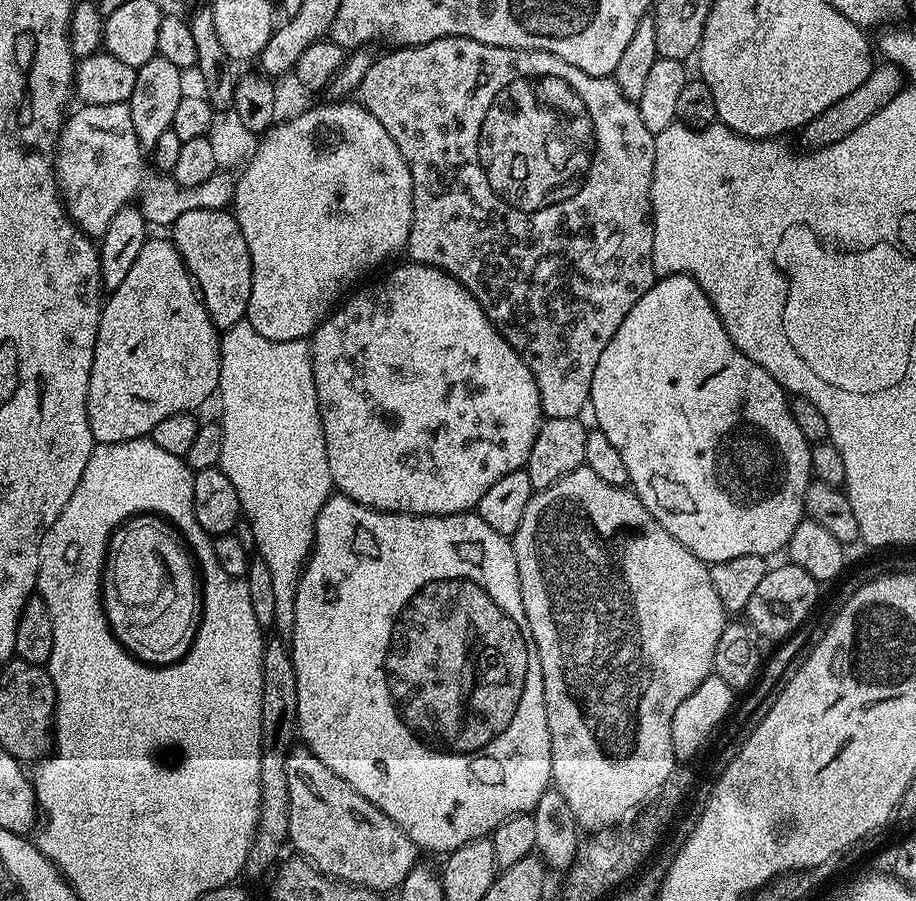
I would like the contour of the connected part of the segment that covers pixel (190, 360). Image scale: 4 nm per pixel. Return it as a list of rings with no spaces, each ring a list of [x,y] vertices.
[[[149,238],[138,253],[138,259],[134,266],[126,274],[122,286],[111,289],[112,296],[103,301],[100,309],[100,325],[94,342],[94,362],[90,370],[90,382],[88,383],[88,421],[92,431],[92,439],[96,444],[117,444],[127,440],[138,440],[147,437],[162,422],[162,418],[170,418],[170,414],[182,414],[183,412],[195,413],[208,399],[213,399],[214,393],[220,387],[220,338],[221,333],[213,324],[210,314],[206,310],[204,301],[200,299],[199,292],[192,275],[188,273],[188,267],[184,265],[184,259],[178,254],[175,244],[171,239],[156,240]]]

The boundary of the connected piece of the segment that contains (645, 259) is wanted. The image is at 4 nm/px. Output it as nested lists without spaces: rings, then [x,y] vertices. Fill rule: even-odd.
[[[447,36],[425,44],[400,46],[392,50],[389,56],[382,57],[381,60],[380,57],[373,59],[370,70],[366,70],[366,78],[362,78],[360,83],[358,100],[366,110],[370,110],[370,114],[374,114],[374,118],[378,118],[378,122],[382,122],[386,134],[390,134],[390,138],[394,138],[394,146],[398,146],[398,150],[402,150],[402,158],[406,158],[406,166],[410,170],[414,214],[406,245],[407,255],[412,255],[409,257],[415,263],[441,268],[446,274],[453,276],[480,303],[482,310],[490,318],[490,322],[502,334],[502,338],[506,338],[506,342],[510,342],[510,346],[514,346],[514,350],[520,355],[522,362],[526,362],[526,366],[530,366],[530,370],[534,374],[534,382],[538,386],[542,410],[547,419],[579,417],[580,411],[583,408],[585,411],[586,405],[589,403],[592,394],[594,366],[598,366],[598,358],[602,358],[602,350],[606,350],[606,342],[610,342],[610,338],[614,338],[614,334],[618,334],[618,326],[622,326],[622,318],[626,318],[626,314],[630,314],[630,310],[634,310],[634,302],[638,302],[638,298],[642,298],[642,294],[646,294],[646,290],[650,290],[658,279],[652,265],[654,222],[652,221],[652,203],[648,197],[654,174],[656,137],[653,132],[646,130],[646,122],[642,122],[639,107],[633,101],[628,100],[626,94],[622,94],[622,90],[618,90],[612,76],[591,76],[578,70],[578,66],[570,66],[570,62],[549,52],[532,52],[529,48],[490,46],[461,36]],[[500,90],[502,90],[502,100],[506,98],[506,108],[512,106],[510,112],[512,112],[512,124],[514,124],[512,126],[514,134],[510,132],[510,136],[514,136],[514,140],[510,140],[510,138],[506,140],[506,146],[502,150],[502,162],[498,164],[498,166],[512,164],[510,168],[514,168],[514,174],[516,174],[512,180],[506,180],[506,184],[510,184],[510,186],[504,186],[504,188],[512,190],[512,192],[504,192],[506,194],[504,200],[508,202],[510,208],[506,208],[506,204],[502,200],[492,200],[490,202],[492,208],[494,210],[502,208],[502,212],[492,214],[492,220],[488,222],[488,214],[478,210],[478,212],[472,212],[476,220],[466,222],[468,200],[464,198],[462,192],[448,192],[448,180],[446,180],[448,172],[452,172],[454,142],[458,138],[462,140],[464,128],[472,124],[470,120],[478,122],[482,118],[482,114],[486,112],[490,102],[496,100]],[[518,154],[524,154],[524,176],[522,176],[522,172],[518,174],[518,170],[522,168],[522,164],[518,164],[520,162],[518,158],[522,158],[522,156],[518,156]],[[496,216],[520,218],[520,220],[516,220],[516,222],[514,220],[498,220]]]

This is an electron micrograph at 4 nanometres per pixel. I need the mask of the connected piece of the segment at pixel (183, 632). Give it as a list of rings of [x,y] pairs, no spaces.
[[[142,514],[113,533],[102,570],[102,599],[116,640],[138,660],[167,666],[183,657],[199,625],[202,600],[193,557],[171,523]]]

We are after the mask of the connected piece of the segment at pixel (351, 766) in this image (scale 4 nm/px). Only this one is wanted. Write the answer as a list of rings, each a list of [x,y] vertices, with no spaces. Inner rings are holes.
[[[333,494],[322,506],[316,519],[316,538],[312,541],[311,553],[301,571],[300,581],[296,587],[296,609],[294,610],[294,634],[290,641],[292,661],[296,667],[296,681],[298,682],[298,714],[296,727],[303,747],[308,748],[322,762],[322,766],[330,766],[338,778],[350,782],[362,798],[366,798],[382,814],[397,824],[400,829],[412,839],[417,849],[428,852],[447,854],[456,848],[466,846],[475,840],[483,840],[502,822],[515,816],[531,813],[538,806],[544,791],[550,786],[544,781],[544,772],[552,772],[552,747],[550,746],[550,726],[546,718],[546,702],[544,701],[544,687],[542,686],[542,662],[538,658],[538,646],[534,646],[534,634],[530,634],[530,622],[526,618],[526,610],[522,606],[522,590],[518,578],[518,562],[514,558],[512,541],[509,537],[498,534],[491,526],[486,526],[482,518],[475,511],[459,512],[449,516],[411,516],[401,512],[379,512],[373,508],[362,506],[348,496]]]

